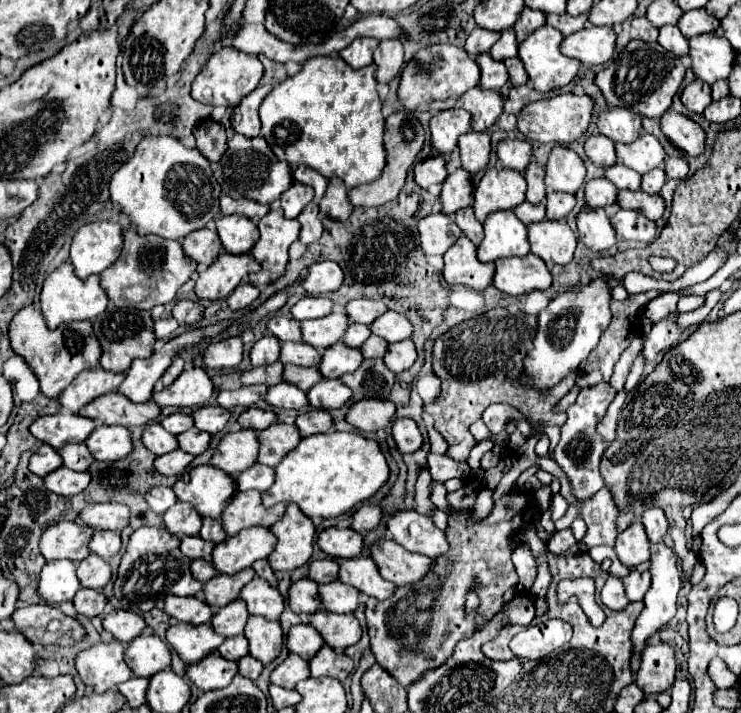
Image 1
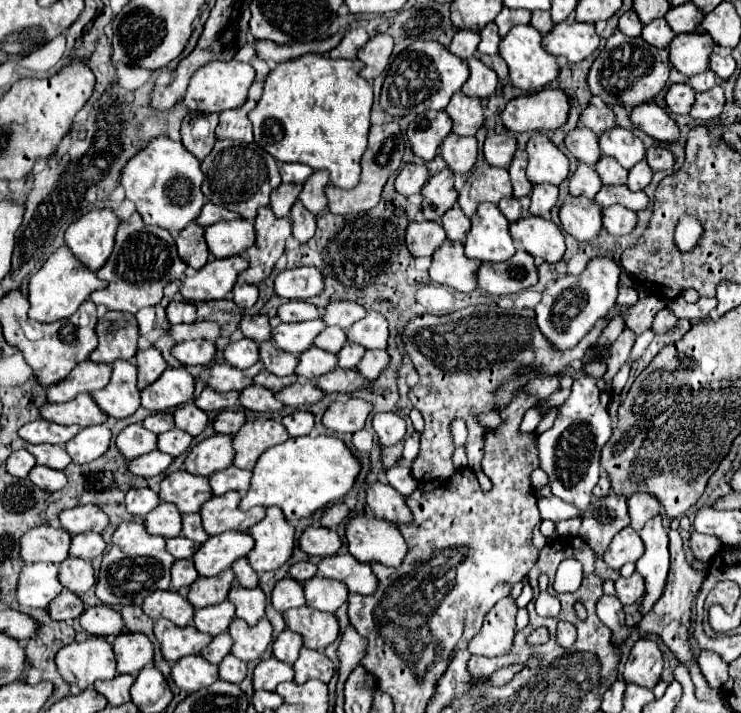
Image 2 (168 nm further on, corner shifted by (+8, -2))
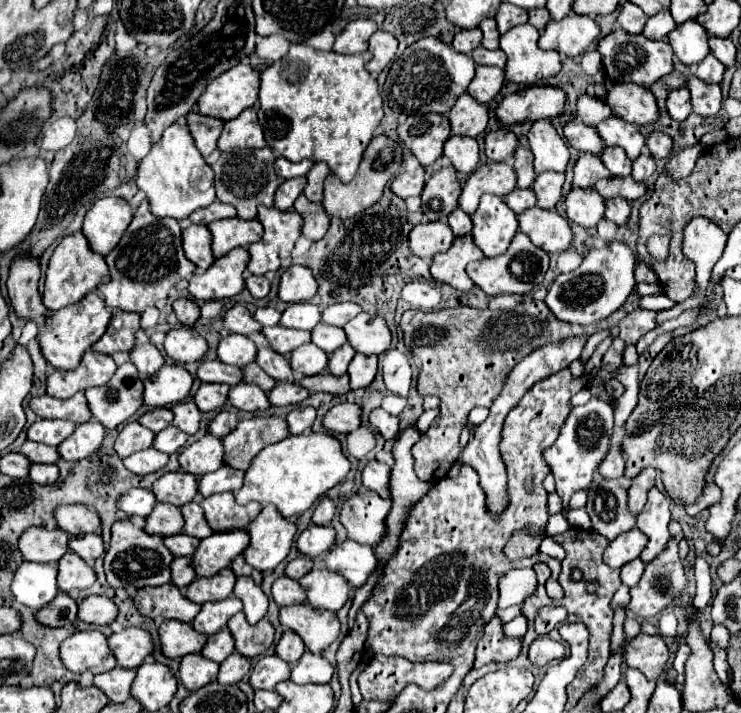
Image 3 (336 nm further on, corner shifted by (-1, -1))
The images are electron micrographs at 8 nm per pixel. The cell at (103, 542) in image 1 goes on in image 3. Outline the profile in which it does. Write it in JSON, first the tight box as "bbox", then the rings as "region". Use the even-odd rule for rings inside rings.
{"bbox":[69,534,105,562],"region":[[[83,534],[83,536],[71,536],[69,538],[69,548],[81,556],[87,562],[93,562],[95,558],[105,554],[105,542],[101,534]]]}

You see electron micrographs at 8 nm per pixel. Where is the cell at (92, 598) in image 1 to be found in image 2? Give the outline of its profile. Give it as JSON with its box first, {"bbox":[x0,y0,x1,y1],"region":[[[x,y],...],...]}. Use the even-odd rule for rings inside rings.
{"bbox":[48,589,84,621],"region":[[[64,589],[54,601],[50,601],[48,605],[48,613],[54,621],[66,621],[66,619],[76,619],[78,615],[82,615],[84,603],[76,593],[70,593],[68,589]]]}

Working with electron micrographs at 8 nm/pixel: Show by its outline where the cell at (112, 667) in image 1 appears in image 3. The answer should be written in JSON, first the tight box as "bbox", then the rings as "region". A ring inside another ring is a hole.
{"bbox":[61,630,117,674],"region":[[[99,630],[75,632],[61,644],[61,662],[75,674],[93,672],[103,674],[117,666],[115,654],[107,644],[107,636]]]}

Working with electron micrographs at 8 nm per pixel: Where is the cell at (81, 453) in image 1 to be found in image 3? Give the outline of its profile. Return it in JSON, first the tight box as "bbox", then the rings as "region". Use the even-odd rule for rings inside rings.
{"bbox":[21,440,59,464],"region":[[[27,440],[21,450],[21,454],[25,454],[31,462],[39,462],[39,464],[57,464],[59,462],[59,452],[57,448],[51,448],[51,446],[45,446],[45,444],[39,444],[39,442],[33,442],[33,440]]]}

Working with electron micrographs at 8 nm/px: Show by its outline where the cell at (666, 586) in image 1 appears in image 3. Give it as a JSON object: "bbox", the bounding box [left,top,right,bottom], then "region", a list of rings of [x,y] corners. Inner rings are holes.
{"bbox":[637,488,671,564],"region":[[[653,488],[649,492],[643,512],[637,516],[637,528],[649,538],[649,544],[641,554],[641,560],[645,564],[655,560],[655,556],[659,556],[659,552],[663,552],[667,548],[667,542],[671,538],[671,534],[667,530],[669,520],[671,520],[669,518],[669,500],[663,492]]]}

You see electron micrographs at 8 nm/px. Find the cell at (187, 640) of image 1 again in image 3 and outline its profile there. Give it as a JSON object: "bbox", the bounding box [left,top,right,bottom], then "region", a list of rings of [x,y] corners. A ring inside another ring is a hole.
{"bbox":[159,620,207,658],"region":[[[165,620],[159,626],[161,650],[167,658],[183,658],[185,654],[201,652],[207,644],[207,636],[195,632],[191,624],[179,620]]]}

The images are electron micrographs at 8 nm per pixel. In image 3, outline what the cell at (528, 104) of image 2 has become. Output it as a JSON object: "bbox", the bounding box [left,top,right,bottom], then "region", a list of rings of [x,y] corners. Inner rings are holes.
{"bbox":[497,86,565,126],"region":[[[529,86],[515,94],[509,94],[503,98],[503,102],[497,108],[497,118],[505,126],[513,124],[533,124],[541,118],[555,118],[563,114],[565,108],[565,92],[557,86]]]}

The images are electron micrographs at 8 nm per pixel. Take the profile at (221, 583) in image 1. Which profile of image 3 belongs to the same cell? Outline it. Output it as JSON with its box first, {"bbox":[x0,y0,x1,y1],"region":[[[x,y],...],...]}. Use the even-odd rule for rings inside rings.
{"bbox":[187,568,237,604],"region":[[[223,568],[223,572],[217,572],[211,578],[195,578],[187,588],[187,598],[195,604],[205,602],[219,602],[233,594],[237,576],[231,568]]]}

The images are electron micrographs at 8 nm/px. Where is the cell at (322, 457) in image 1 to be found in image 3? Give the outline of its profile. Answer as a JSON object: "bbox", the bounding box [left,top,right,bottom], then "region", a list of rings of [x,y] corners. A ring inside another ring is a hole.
{"bbox":[235,432,351,516],"region":[[[305,432],[299,436],[287,436],[285,440],[263,448],[245,472],[245,482],[239,492],[235,492],[237,504],[275,504],[285,516],[299,516],[309,510],[327,490],[341,484],[351,470],[351,462],[341,450],[341,442],[331,434]]]}

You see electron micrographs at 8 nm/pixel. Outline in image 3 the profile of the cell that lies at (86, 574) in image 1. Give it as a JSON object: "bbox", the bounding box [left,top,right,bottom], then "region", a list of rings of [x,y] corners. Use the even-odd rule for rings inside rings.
{"bbox":[59,552,97,592],"region":[[[67,552],[61,560],[59,560],[59,588],[63,592],[77,592],[77,590],[85,590],[91,588],[93,582],[97,580],[95,570],[91,564],[87,564],[83,558],[75,556],[73,552]]]}

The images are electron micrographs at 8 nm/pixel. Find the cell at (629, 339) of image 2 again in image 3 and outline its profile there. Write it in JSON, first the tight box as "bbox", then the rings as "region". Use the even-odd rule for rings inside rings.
{"bbox":[619,308,655,342],"region":[[[637,308],[619,322],[619,338],[625,342],[637,342],[653,328],[655,328],[655,312]]]}

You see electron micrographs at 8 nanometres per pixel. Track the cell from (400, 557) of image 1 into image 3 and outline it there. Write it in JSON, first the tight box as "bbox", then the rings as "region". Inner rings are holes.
{"bbox":[341,492,391,548],"region":[[[359,492],[347,500],[341,508],[341,524],[347,528],[351,540],[375,548],[387,536],[387,516],[391,512],[391,500],[381,500],[375,492]]]}

